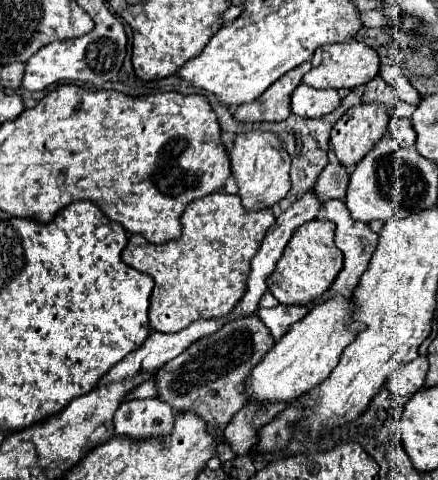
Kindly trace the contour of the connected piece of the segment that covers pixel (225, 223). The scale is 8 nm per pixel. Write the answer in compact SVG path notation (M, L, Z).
M213 192L201 200L189 202L181 214L181 236L165 244L145 242L141 234L129 238L121 260L149 274L155 282L149 306L151 328L157 332L177 332L201 318L221 318L237 306L245 294L249 260L261 246L261 240L275 216L271 208L247 212L239 196Z

